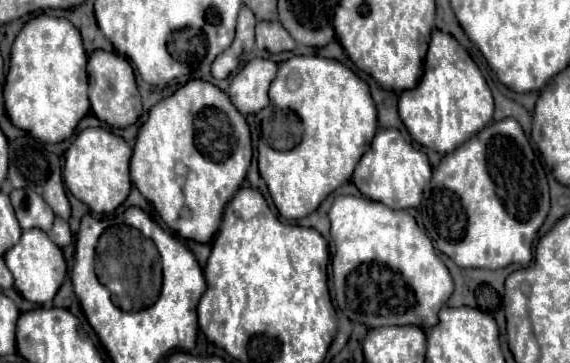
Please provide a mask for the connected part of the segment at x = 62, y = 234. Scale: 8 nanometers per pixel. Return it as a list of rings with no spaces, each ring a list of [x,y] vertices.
[[[55,218],[55,224],[53,224],[53,228],[51,228],[49,236],[51,236],[51,240],[53,240],[55,244],[59,244],[61,248],[63,248],[63,246],[67,246],[67,244],[73,240],[67,220],[59,220],[59,218]]]

